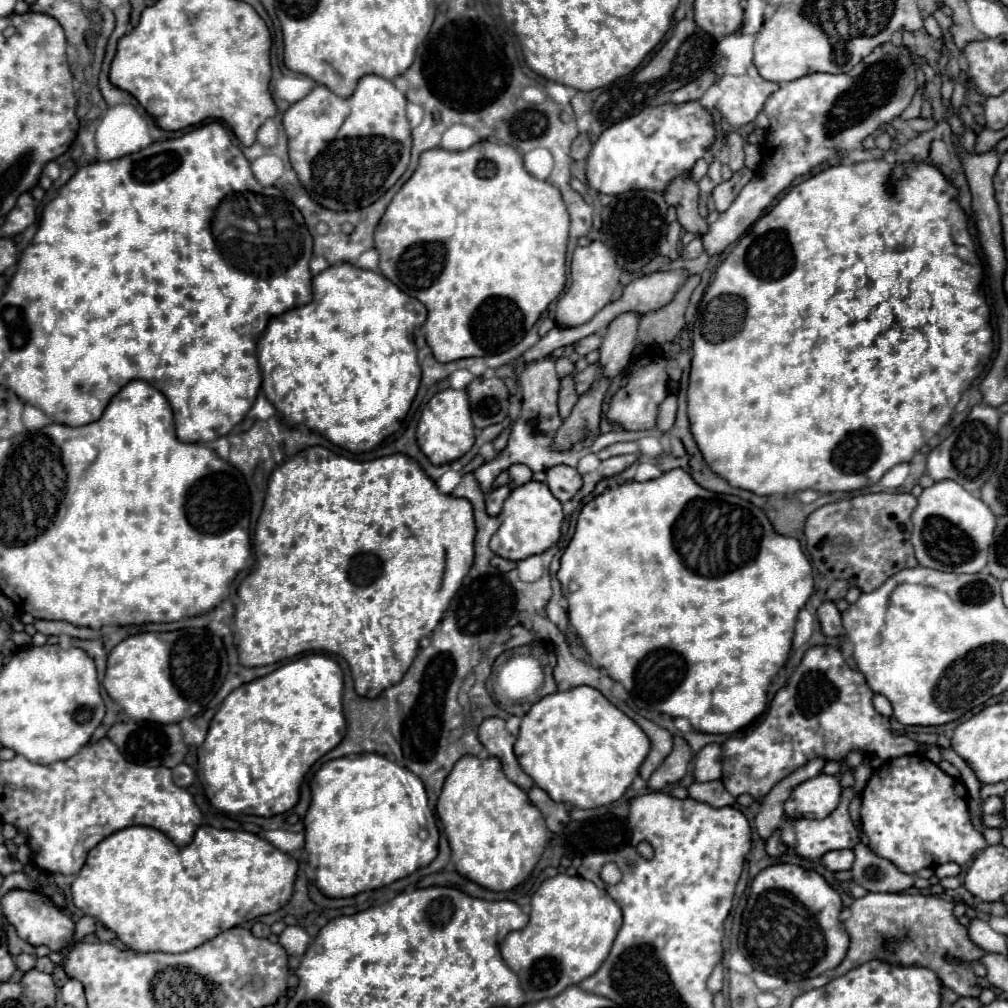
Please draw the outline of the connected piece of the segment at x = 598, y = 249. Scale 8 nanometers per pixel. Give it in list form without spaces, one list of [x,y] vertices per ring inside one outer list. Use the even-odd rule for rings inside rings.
[[[592,241],[586,247],[576,247],[572,255],[570,273],[572,273],[572,285],[558,299],[556,305],[556,323],[560,327],[580,327],[588,323],[604,305],[610,303],[614,289],[618,287],[616,255],[602,241]]]

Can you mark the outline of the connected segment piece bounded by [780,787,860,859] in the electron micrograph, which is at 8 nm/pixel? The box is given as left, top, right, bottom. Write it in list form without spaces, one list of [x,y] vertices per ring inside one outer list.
[[[852,787],[844,788],[840,805],[824,819],[804,819],[804,817],[785,819],[780,827],[782,843],[786,843],[800,857],[806,857],[806,859],[820,859],[824,853],[834,851],[834,849],[854,849],[854,845],[860,839],[858,839],[858,831],[850,819],[850,813],[848,813],[853,796]]]

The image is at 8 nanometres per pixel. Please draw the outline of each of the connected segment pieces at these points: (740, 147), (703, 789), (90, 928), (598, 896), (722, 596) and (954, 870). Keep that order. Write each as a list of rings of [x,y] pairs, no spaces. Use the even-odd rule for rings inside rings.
[[[732,131],[726,135],[726,145],[730,151],[728,165],[732,171],[740,171],[744,167],[744,143],[746,143],[746,139],[738,131]]]
[[[708,781],[708,783],[692,783],[688,787],[688,795],[690,799],[694,801],[700,801],[700,803],[706,803],[710,807],[728,807],[736,801],[734,795],[730,795],[724,787],[722,781]]]
[[[82,917],[78,923],[76,923],[76,939],[84,939],[86,935],[94,933],[96,931],[96,921],[92,917]]]
[[[556,875],[546,879],[534,893],[528,925],[508,933],[502,941],[502,957],[518,975],[526,997],[542,1001],[596,973],[608,957],[620,925],[622,911],[606,891],[578,875]]]
[[[672,469],[668,473],[662,473],[658,479],[644,483],[636,483],[636,481],[622,483],[616,489],[610,489],[608,493],[602,493],[594,497],[590,503],[586,503],[580,511],[576,533],[560,559],[558,579],[562,583],[564,595],[568,597],[568,619],[576,629],[576,635],[582,641],[584,649],[588,651],[592,663],[598,669],[604,669],[614,681],[620,681],[626,687],[626,691],[630,691],[630,697],[636,701],[638,707],[654,709],[670,717],[684,717],[690,721],[692,729],[702,733],[734,733],[750,725],[754,719],[758,719],[764,713],[768,705],[767,693],[772,677],[788,659],[798,611],[806,605],[808,597],[814,592],[812,567],[806,555],[802,553],[798,539],[778,535],[772,529],[764,511],[758,507],[756,513],[750,513],[748,507],[740,503],[740,517],[724,519],[722,499],[700,487],[682,469]],[[570,581],[578,583],[580,589],[576,593],[568,593]]]
[[[944,863],[944,865],[938,865],[934,869],[938,879],[942,879],[942,877],[956,877],[956,875],[960,875],[960,871],[962,871],[962,867],[956,865],[956,863]]]

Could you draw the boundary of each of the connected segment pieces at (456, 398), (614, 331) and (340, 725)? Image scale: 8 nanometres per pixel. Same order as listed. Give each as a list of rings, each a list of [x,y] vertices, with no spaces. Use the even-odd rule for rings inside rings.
[[[444,389],[438,391],[424,407],[418,429],[416,429],[418,445],[428,455],[434,465],[452,463],[460,459],[474,445],[474,423],[470,411],[470,397],[466,389]]]
[[[634,311],[620,313],[606,329],[602,347],[600,347],[600,365],[602,375],[616,377],[630,363],[632,349],[636,347],[640,315]]]
[[[320,653],[302,655],[276,671],[234,689],[216,711],[198,752],[198,776],[210,803],[224,813],[272,817],[298,803],[298,789],[306,771],[346,735],[342,713],[344,675],[340,665]]]

